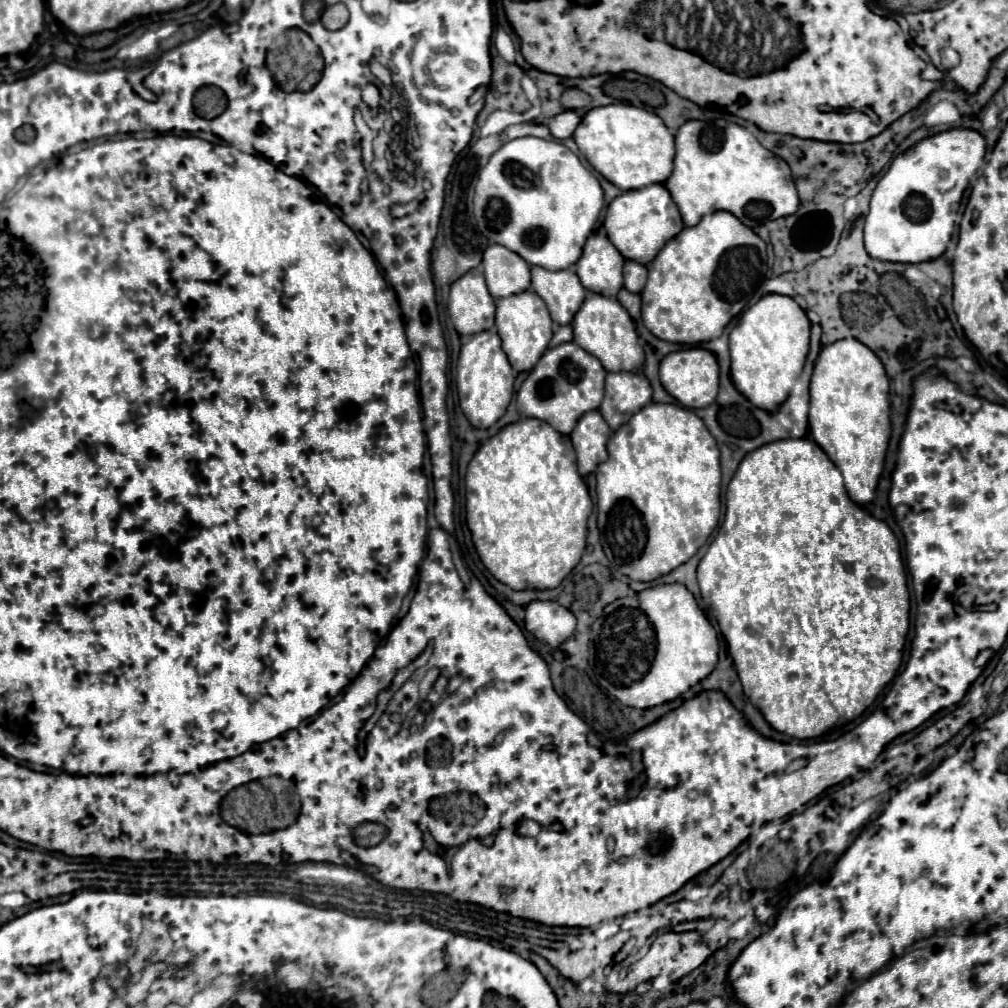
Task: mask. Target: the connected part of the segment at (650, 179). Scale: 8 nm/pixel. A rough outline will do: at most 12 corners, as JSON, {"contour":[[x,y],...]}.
{"contour":[[631,104],[593,108],[573,138],[621,190],[663,184],[673,134]]}

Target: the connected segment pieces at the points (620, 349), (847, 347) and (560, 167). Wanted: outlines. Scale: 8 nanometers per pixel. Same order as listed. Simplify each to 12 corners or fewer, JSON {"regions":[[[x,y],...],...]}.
{"regions":[[[589,294],[573,342],[607,372],[641,372],[645,352],[627,310]],[[865,344],[821,350],[811,438],[851,500],[874,499],[891,436],[889,377]],[[515,138],[479,172],[489,244],[565,270],[603,208],[561,142]]]}

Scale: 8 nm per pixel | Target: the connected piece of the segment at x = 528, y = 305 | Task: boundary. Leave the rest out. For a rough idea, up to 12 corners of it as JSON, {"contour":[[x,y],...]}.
{"contour":[[531,290],[497,300],[495,324],[515,372],[547,350],[553,322]]}

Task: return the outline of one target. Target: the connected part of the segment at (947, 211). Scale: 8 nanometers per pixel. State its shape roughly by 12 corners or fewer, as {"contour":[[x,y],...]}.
{"contour":[[939,132],[899,154],[865,218],[883,262],[939,258],[985,138]]}

